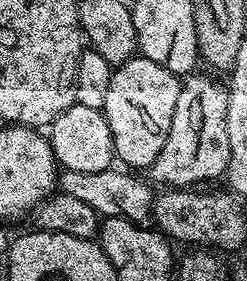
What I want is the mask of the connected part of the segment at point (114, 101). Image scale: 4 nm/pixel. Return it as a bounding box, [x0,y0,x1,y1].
[104,55,180,171]

